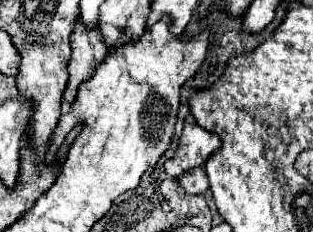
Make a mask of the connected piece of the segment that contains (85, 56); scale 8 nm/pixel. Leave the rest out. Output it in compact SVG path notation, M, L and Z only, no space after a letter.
M76 20L74 30L70 34L70 46L72 46L72 58L68 64L68 86L64 92L64 98L68 102L74 102L78 94L78 86L82 80L86 80L90 74L94 74L94 68L106 58L108 44L98 30L98 24L92 28L86 28L82 20Z

